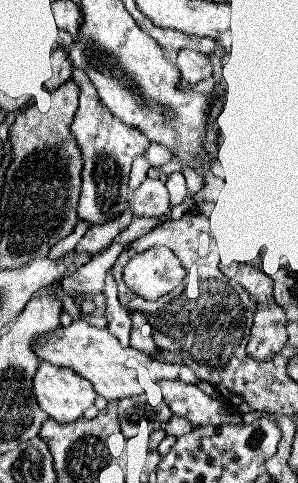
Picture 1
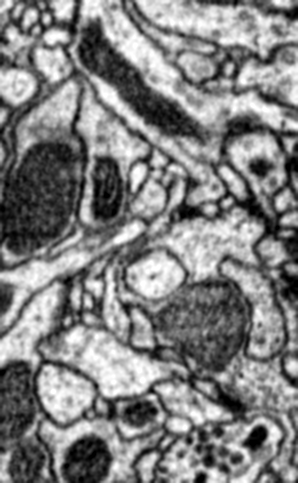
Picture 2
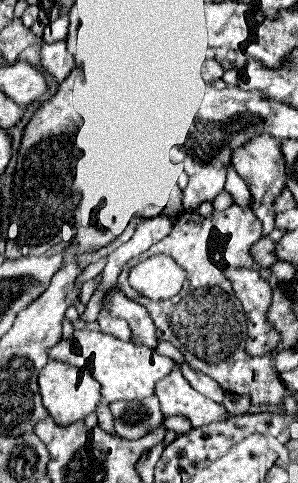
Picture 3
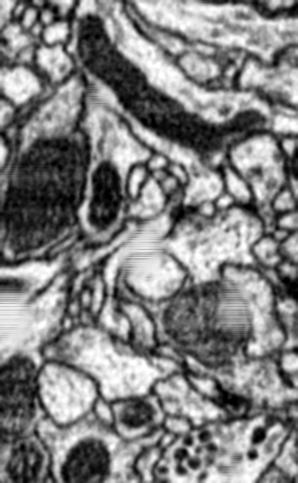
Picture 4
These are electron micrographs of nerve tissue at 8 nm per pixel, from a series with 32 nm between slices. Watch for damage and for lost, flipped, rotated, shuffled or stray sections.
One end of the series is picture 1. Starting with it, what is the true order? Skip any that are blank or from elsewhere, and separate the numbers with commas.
1, 2, 4, 3

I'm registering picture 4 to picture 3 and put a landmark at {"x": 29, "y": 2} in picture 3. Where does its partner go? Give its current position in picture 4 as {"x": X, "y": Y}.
{"x": 29, "y": 2}

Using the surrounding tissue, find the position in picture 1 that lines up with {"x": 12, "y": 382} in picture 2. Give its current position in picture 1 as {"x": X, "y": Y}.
{"x": 12, "y": 382}

